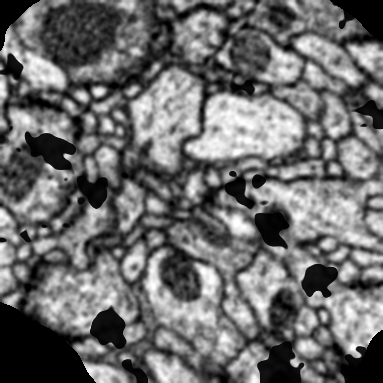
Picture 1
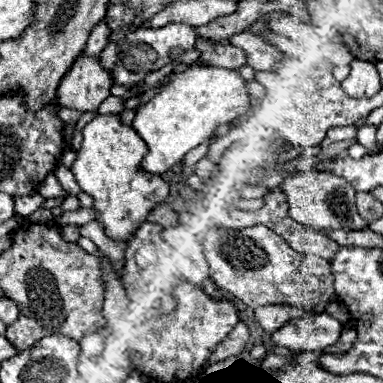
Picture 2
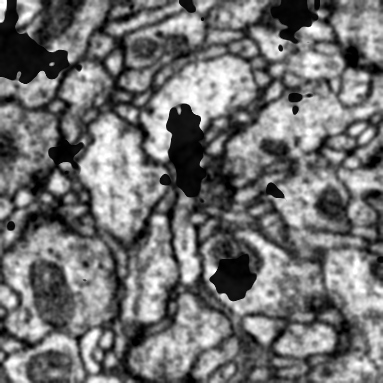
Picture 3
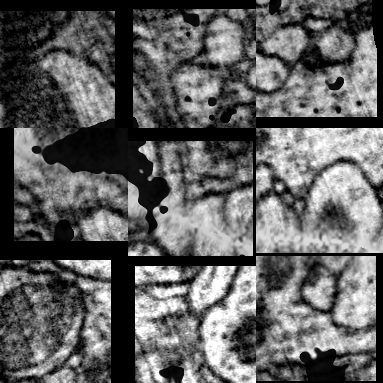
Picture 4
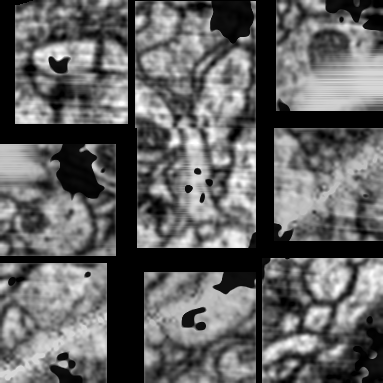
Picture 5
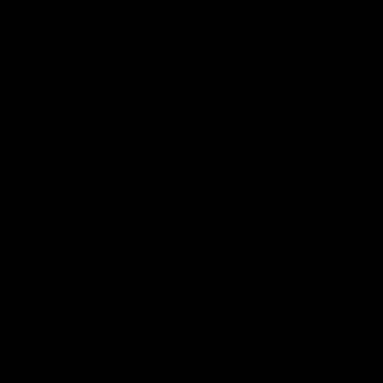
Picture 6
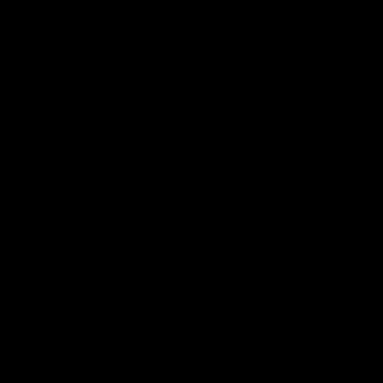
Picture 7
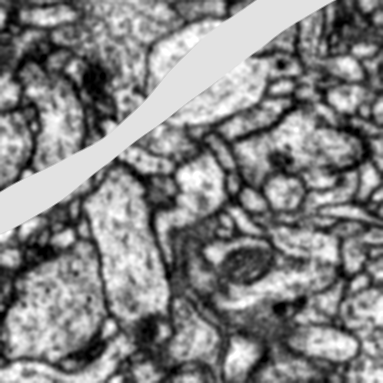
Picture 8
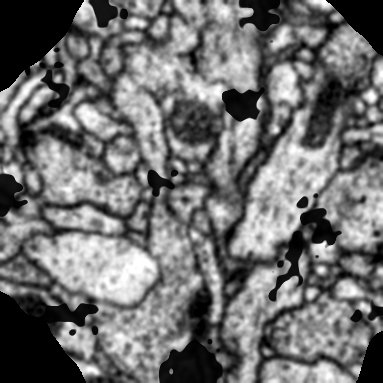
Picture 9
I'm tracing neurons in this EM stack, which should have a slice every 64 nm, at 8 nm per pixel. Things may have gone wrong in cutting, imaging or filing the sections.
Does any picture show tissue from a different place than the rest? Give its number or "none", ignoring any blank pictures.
4

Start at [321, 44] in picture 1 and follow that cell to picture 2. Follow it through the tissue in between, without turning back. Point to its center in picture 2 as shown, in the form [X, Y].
[196, 12]

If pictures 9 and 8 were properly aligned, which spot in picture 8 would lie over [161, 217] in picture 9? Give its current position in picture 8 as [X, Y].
[202, 160]

